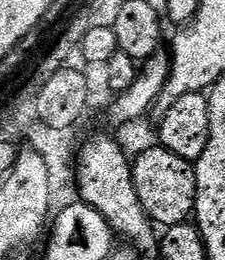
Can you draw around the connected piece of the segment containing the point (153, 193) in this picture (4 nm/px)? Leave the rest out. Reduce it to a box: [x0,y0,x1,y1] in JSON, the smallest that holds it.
[132,147,196,227]

